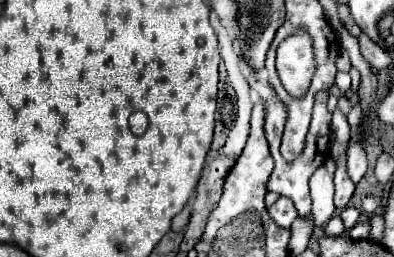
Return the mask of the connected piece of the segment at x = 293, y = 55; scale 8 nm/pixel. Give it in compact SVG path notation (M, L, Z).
M305 31L287 37L277 49L277 73L283 87L293 97L303 97L313 77L315 61L311 39Z

